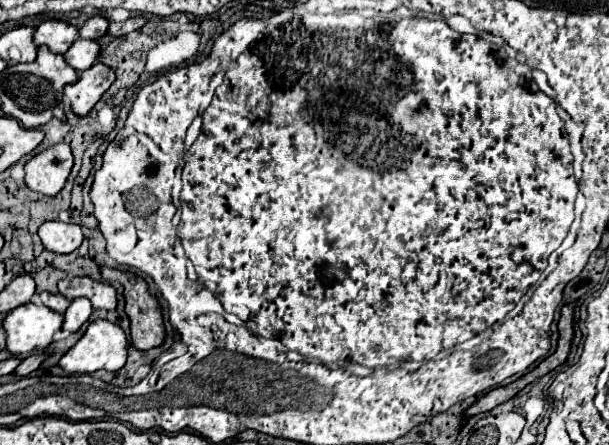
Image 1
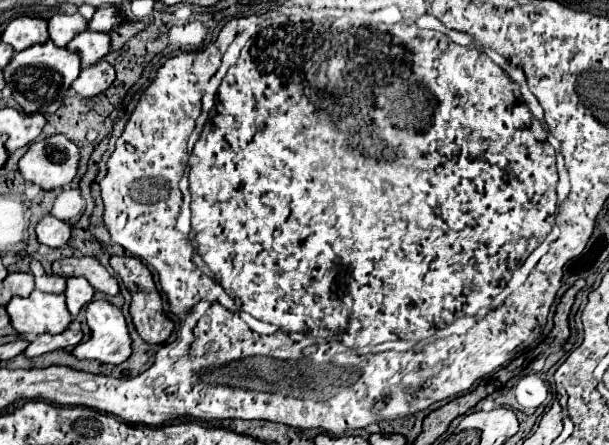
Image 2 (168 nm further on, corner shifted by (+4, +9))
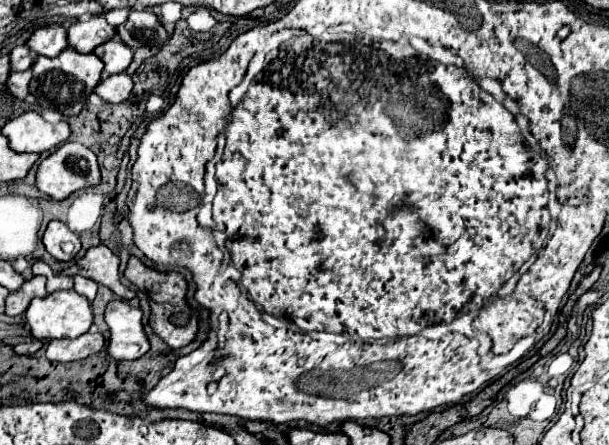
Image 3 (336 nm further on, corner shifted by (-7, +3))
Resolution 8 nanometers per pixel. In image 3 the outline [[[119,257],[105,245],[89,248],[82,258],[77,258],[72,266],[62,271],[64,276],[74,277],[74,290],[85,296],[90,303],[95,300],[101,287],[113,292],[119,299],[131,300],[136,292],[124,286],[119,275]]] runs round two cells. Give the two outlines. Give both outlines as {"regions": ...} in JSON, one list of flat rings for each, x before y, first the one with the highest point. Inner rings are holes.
{"regions":[[[105,245,89,248,82,258,77,258,72,266,62,271,64,276,85,276,98,284,99,288,107,287,107,292,113,292,119,299,131,300,136,292,124,286,119,275,119,257]],[[75,275,74,276,74,290,77,294,82,294,85,296,90,303,95,300,99,286,90,278,85,278,85,276]]]}

